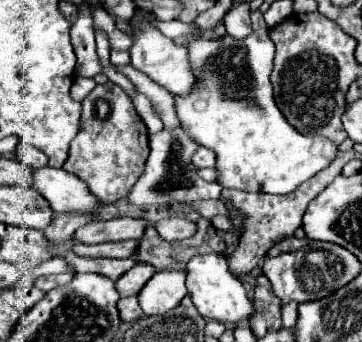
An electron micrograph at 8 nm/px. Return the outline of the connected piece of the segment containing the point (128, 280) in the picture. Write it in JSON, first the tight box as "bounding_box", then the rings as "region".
{"bounding_box":[116,262,154,296],"region":[[[140,262],[136,264],[132,270],[128,270],[118,282],[116,282],[116,288],[120,292],[120,296],[138,296],[140,290],[144,288],[144,284],[154,276],[154,266],[146,264],[146,262]]]}

